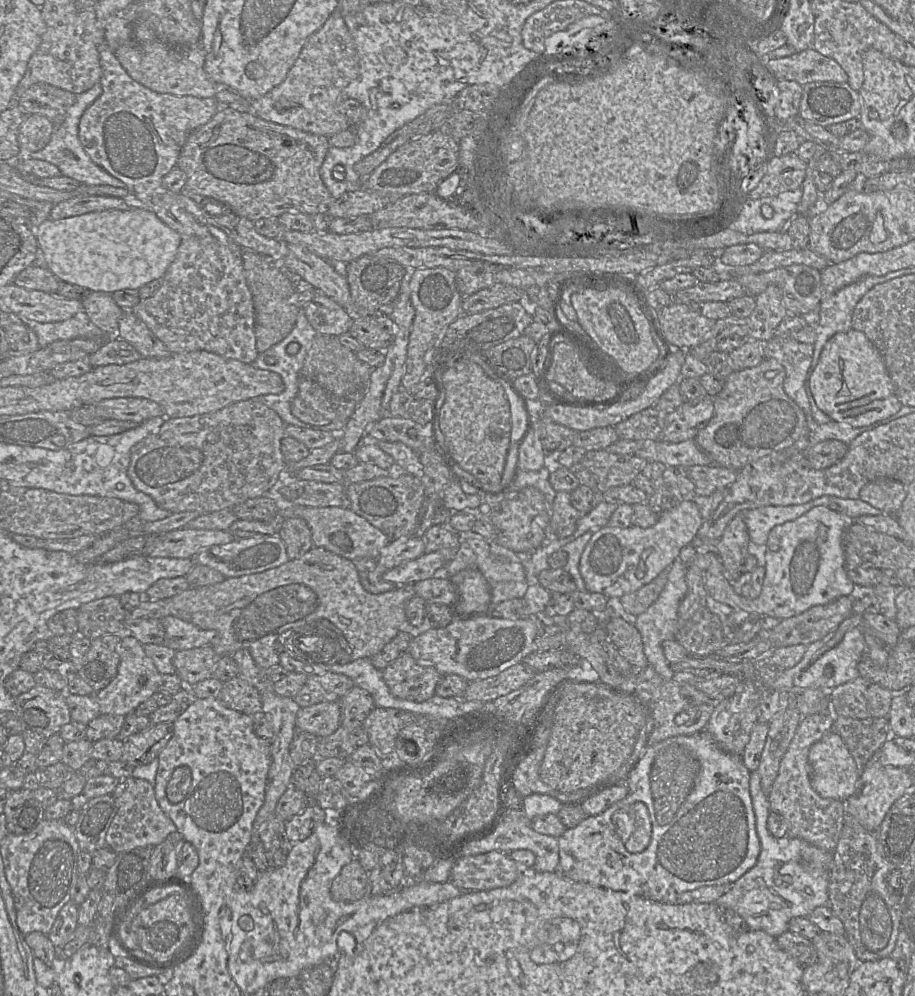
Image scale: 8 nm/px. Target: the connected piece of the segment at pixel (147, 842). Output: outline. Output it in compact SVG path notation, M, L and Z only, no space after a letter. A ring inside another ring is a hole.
M133 776L119 780L112 795L115 801L116 813L106 833L106 846L111 848L114 852L121 853L146 846L155 847L162 843L170 833L176 831L175 824L158 804L154 786L147 780Z

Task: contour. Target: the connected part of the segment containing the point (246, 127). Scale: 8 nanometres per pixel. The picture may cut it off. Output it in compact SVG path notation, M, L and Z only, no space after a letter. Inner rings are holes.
M221 107L208 123L188 136L177 166L186 174L186 194L205 200L206 203L223 203L253 222L262 218L278 218L288 212L312 216L327 214L333 201L320 176L320 167L330 147L327 136L268 122L250 111Z

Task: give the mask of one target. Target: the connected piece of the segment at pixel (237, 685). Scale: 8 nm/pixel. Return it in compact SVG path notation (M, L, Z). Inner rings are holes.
M241 676L222 683L220 700L227 707L247 715L253 715L262 710L259 690Z

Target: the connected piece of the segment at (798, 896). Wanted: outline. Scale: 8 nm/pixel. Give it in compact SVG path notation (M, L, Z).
M757 770L751 772L750 795L756 818L756 830L761 844L761 850L755 865L736 880L731 889L719 897L715 904L721 909L734 910L746 922L749 930L762 930L774 938L788 930L789 922L795 917L808 917L817 907L829 903L830 868L832 853L826 852L800 838L785 836L774 837L768 830L770 806L768 795L763 791L760 774Z

